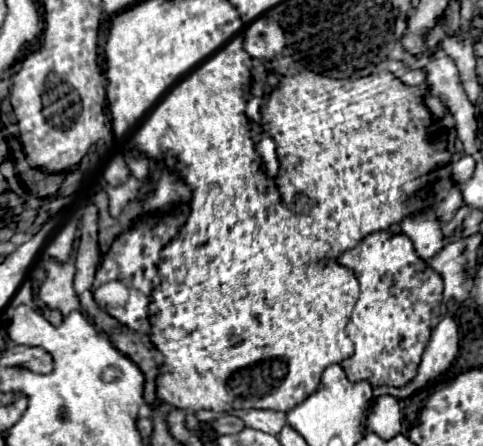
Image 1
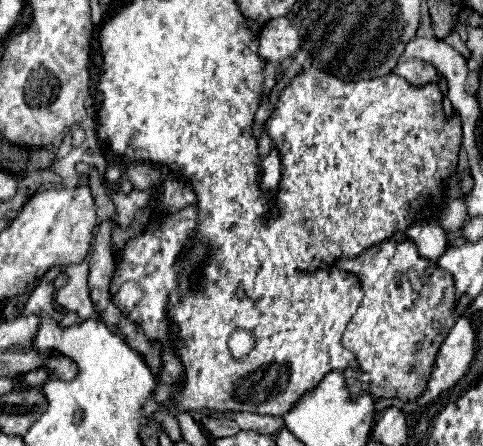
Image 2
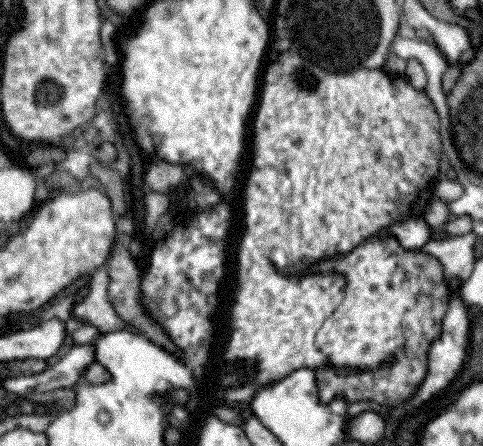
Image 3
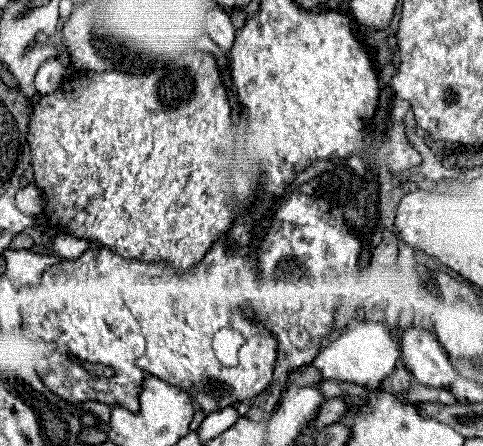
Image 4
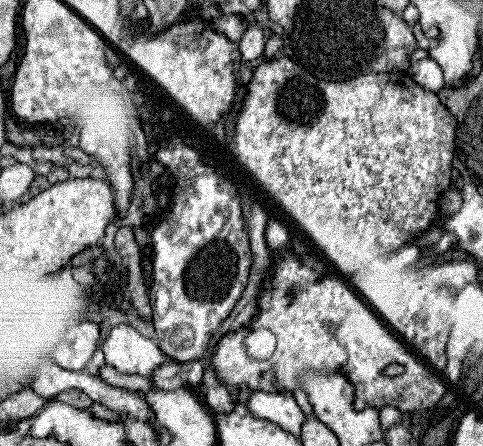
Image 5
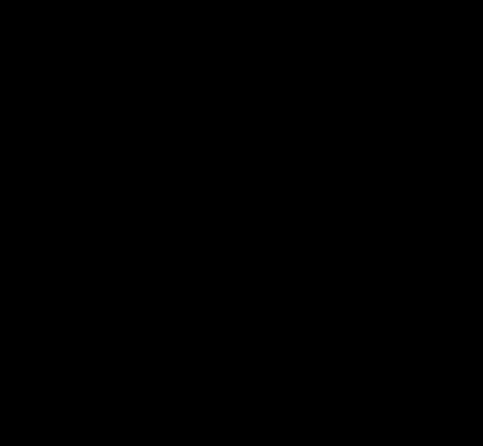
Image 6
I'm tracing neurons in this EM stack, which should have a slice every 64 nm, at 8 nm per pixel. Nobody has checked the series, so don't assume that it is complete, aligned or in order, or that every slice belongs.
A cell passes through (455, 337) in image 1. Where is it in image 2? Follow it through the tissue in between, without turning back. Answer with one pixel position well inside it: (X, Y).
(457, 354)

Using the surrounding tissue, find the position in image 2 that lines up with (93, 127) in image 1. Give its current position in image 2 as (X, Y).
(72, 110)

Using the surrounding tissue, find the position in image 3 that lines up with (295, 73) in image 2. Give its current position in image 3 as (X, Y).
(283, 64)

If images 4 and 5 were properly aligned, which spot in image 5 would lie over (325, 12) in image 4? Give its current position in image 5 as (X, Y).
(144, 17)

